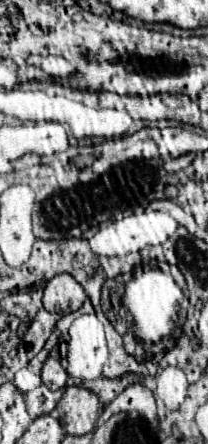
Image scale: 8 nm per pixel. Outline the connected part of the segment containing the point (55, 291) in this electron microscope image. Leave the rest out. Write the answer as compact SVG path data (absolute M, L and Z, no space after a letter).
M68 273L50 279L44 289L44 309L56 315L78 311L84 301L86 301L86 293L82 285Z

